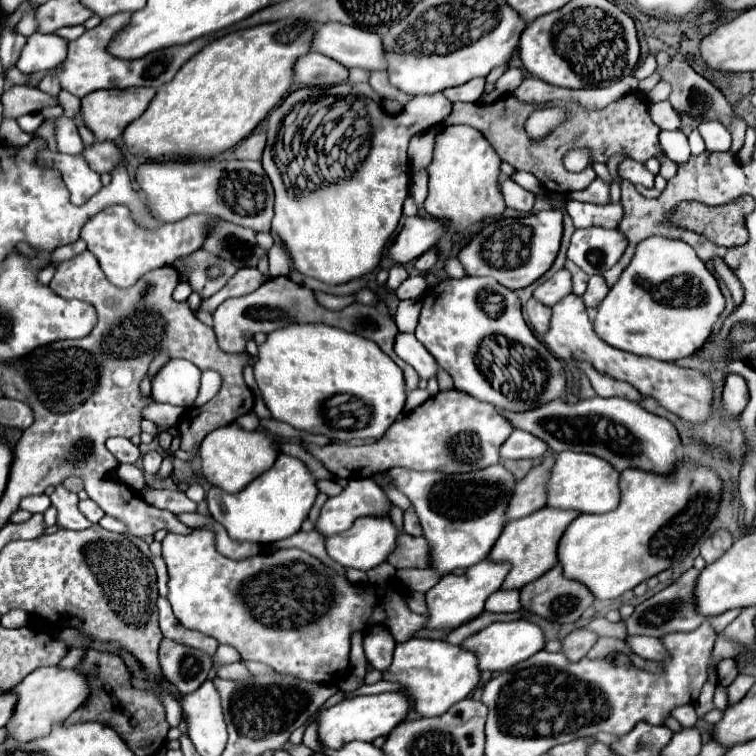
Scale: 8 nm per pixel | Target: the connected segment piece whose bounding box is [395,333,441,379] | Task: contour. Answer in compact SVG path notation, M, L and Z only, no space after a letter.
M399 333L397 341L395 341L395 353L409 363L421 379L431 379L437 377L439 373L439 365L433 359L433 355L417 341L417 337L413 333Z

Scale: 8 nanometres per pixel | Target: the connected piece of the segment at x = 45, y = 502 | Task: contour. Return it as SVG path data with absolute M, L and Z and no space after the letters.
M33 495L33 497L25 497L25 501L19 503L19 509L31 511L31 513L45 513L49 509L51 501L47 495Z

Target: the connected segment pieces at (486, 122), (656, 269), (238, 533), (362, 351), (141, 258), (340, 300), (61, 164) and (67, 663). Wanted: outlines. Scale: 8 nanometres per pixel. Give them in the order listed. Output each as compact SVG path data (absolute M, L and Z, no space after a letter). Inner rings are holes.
M629 93L629 95L621 97L619 101L607 105L601 111L587 111L587 109L579 107L577 103L565 105L565 103L557 101L557 105L567 111L567 123L557 125L547 135L547 139L539 139L539 141L527 139L527 133L525 133L525 121L537 107L531 103L521 103L511 95L499 99L491 105L453 103L453 113L443 121L443 125L463 123L463 125L471 125L471 127L479 129L503 161L507 161L515 169L533 173L541 181L542 186L552 193L557 190L571 193L571 191L585 189L597 177L590 164L581 173L569 173L563 167L563 155L569 149L589 147L593 151L592 164L593 162L607 163L607 159L615 153L623 153L625 157L629 157L633 161L645 163L647 159L651 159L663 151L659 145L661 129L651 121L647 101L641 93Z
M649 237L637 245L637 253L631 259L629 267L623 271L621 279L611 287L609 295L599 303L595 317L595 333L601 341L615 349L653 357L659 361L677 361L693 355L705 345L723 309L725 297L719 289L719 281L707 269L707 265L701 263L693 247L667 237Z
M281 453L271 469L251 481L237 495L229 495L219 487L211 487L207 493L207 503L211 517L227 529L231 539L273 543L291 537L301 529L301 523L315 503L317 493L317 479L307 469L307 465L301 459Z
M287 325L285 329L277 329L267 335L267 341L259 345L257 361L253 365L255 381L261 391L261 397L271 411L273 419L289 423L295 429L303 429L309 433L327 435L335 441L353 441L365 439L355 435L385 435L389 425L403 411L407 393L401 369L391 361L385 353L381 353L379 345L365 341L365 337L357 337L355 333L345 333L343 329L331 325ZM335 395L353 395L355 403L349 401L341 405L341 427L331 427L323 415L323 405Z
M109 205L109 209L101 209L101 213L93 215L81 229L81 239L87 243L87 249L99 259L101 269L107 279L119 287L135 285L145 273L173 265L177 259L185 257L191 251L197 251L205 241L209 231L211 217L207 215L189 215L177 223L163 223L159 229L149 231L139 227L131 219L131 211L125 205Z
M315 293L319 303L327 309L333 309L333 311L339 311L339 309L345 309L349 307L351 303L355 303L355 297L337 297L337 295L329 295L329 293Z
M43 149L37 155L37 163L41 167L51 167L61 173L61 179L71 193L73 205L83 205L89 197L93 197L101 189L99 173L95 173L83 155L63 155L59 151Z
M79 647L79 649L71 649L69 653L67 653L67 657L59 663L59 667L77 667L77 665L81 665L81 657L85 655L85 647Z

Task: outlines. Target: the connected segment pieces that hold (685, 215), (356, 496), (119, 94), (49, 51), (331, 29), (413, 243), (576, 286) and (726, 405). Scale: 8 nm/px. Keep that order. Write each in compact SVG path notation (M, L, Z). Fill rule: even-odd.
M739 197L737 201L731 201L729 205L719 205L719 207L709 207L703 203L681 203L675 213L673 213L673 223L679 227L697 231L705 235L709 241L723 245L723 247L735 247L735 245L745 245L749 241L749 233L745 229L745 217L755 209L753 197Z
M351 479L337 497L327 499L315 527L323 537L337 535L347 531L359 517L389 515L389 507L391 501L373 479Z
M131 87L131 89L109 89L109 91L93 91L81 99L81 115L87 123L87 127L95 133L97 141L115 141L123 135L125 127L141 117L149 103L155 97L153 87Z
M33 33L21 49L17 69L21 73L37 73L55 69L67 57L67 43L57 35Z
M341 23L319 25L313 37L313 51L333 57L345 67L361 67L367 71L383 71L385 49L377 33L367 33Z
M407 217L401 233L389 249L389 257L395 263L409 263L433 249L443 235L445 225L433 217Z
M567 261L567 265L565 265L569 271L571 271L571 275L573 275L573 293L575 295L583 295L585 293L585 289L587 289L587 281L589 281L589 275L585 275L581 269L577 269L577 265L573 265L571 261Z
M729 373L723 389L723 409L729 417L739 415L749 401L749 389L745 385L743 377L737 377L737 373Z

